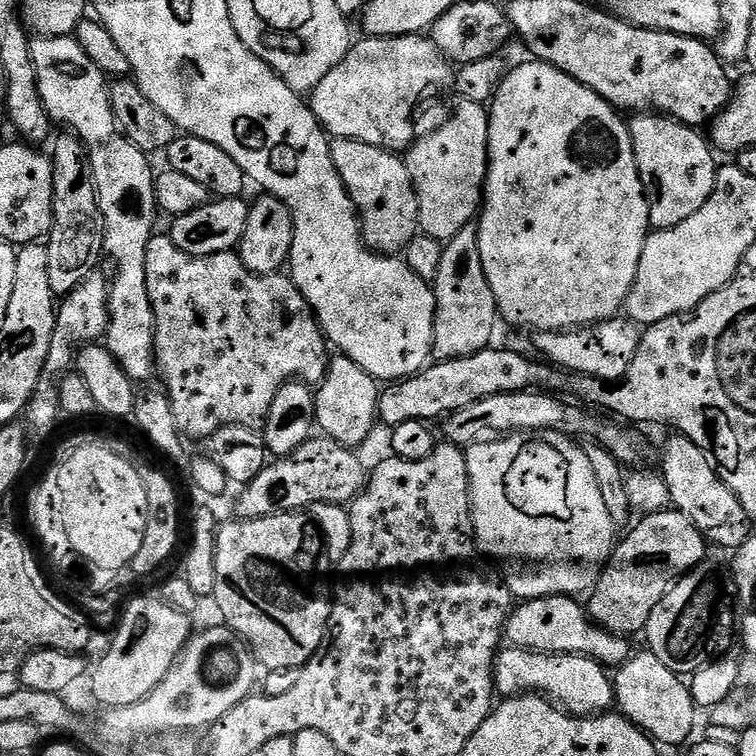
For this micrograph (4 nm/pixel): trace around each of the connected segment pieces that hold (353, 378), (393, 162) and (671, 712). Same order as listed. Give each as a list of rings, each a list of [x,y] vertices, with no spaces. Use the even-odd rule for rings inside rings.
[[[336,354],[331,357],[328,372],[324,381],[315,389],[316,397],[316,422],[321,432],[327,439],[337,440],[345,448],[359,449],[359,444],[372,432],[372,427],[377,427],[378,398],[381,385],[374,377],[362,370],[348,356]]]
[[[357,140],[331,141],[334,166],[350,194],[360,218],[360,232],[374,252],[400,254],[420,232],[418,198],[407,163],[397,153]]]
[[[650,650],[629,655],[628,661],[614,672],[615,707],[619,715],[636,724],[657,745],[684,744],[696,728],[697,704],[687,683]]]

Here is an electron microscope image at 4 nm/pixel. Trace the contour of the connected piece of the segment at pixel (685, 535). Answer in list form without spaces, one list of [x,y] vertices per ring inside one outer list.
[[[675,510],[650,512],[637,520],[640,521],[636,529],[613,547],[611,558],[586,600],[588,615],[601,628],[629,638],[635,637],[635,632],[643,633],[647,629],[654,606],[658,606],[669,587],[706,560],[704,535],[686,513]]]

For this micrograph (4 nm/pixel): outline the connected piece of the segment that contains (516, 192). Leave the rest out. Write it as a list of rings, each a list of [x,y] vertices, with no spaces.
[[[528,58],[517,68],[509,67],[504,80],[496,87],[496,94],[488,108],[488,173],[484,183],[484,199],[478,213],[478,250],[482,254],[482,266],[494,290],[496,310],[501,321],[516,324],[520,330],[536,332],[562,332],[570,328],[582,328],[585,324],[601,324],[621,315],[628,303],[628,295],[638,274],[638,262],[642,262],[642,250],[650,235],[648,198],[639,176],[629,125],[625,117],[598,93],[582,86],[570,74],[550,66],[544,60]]]

